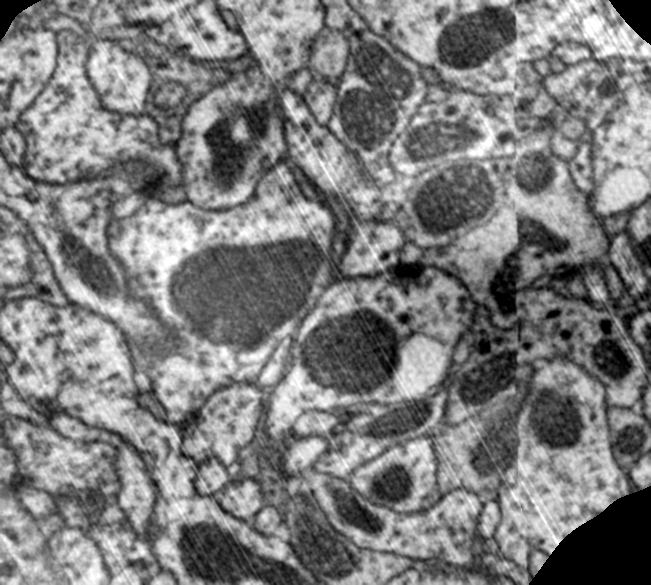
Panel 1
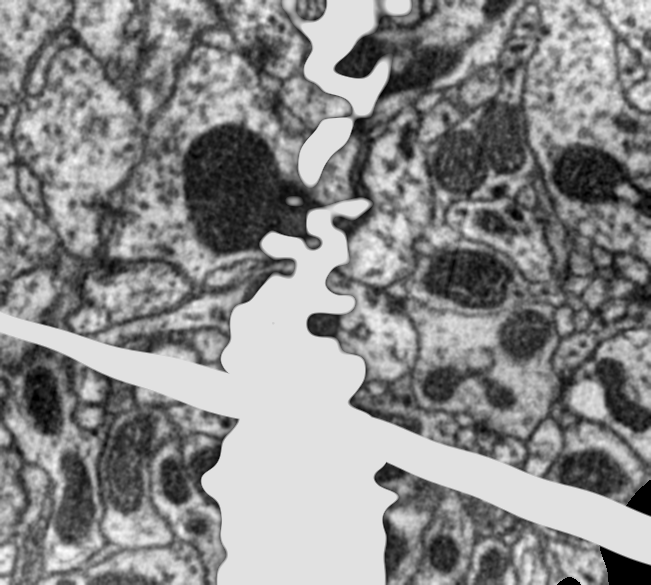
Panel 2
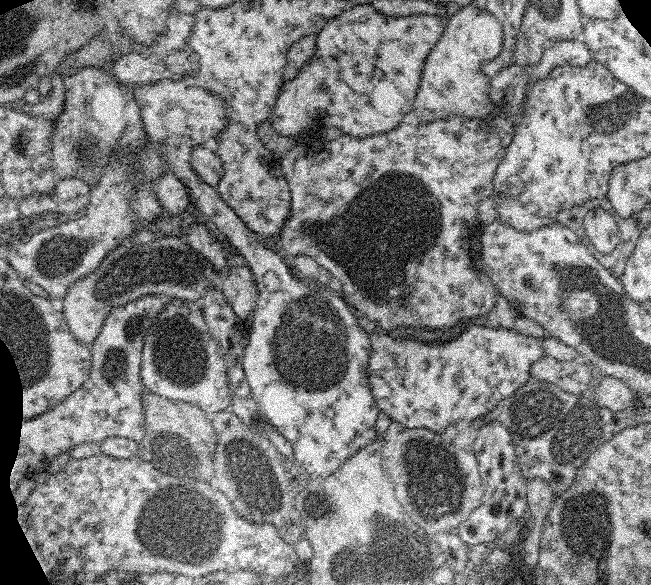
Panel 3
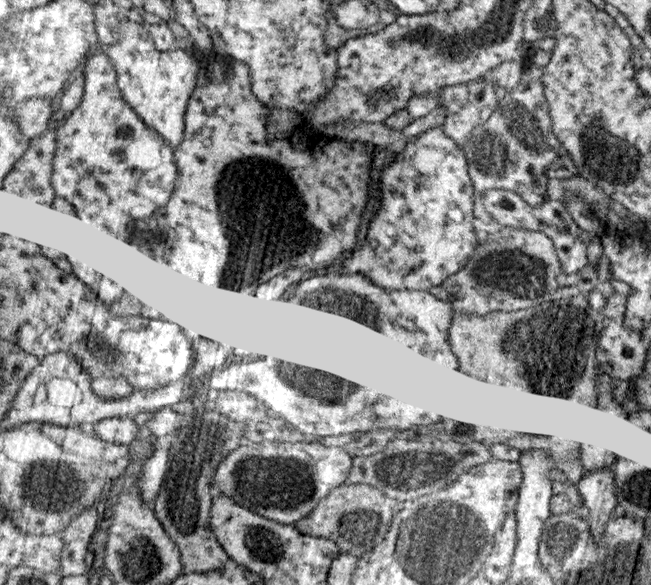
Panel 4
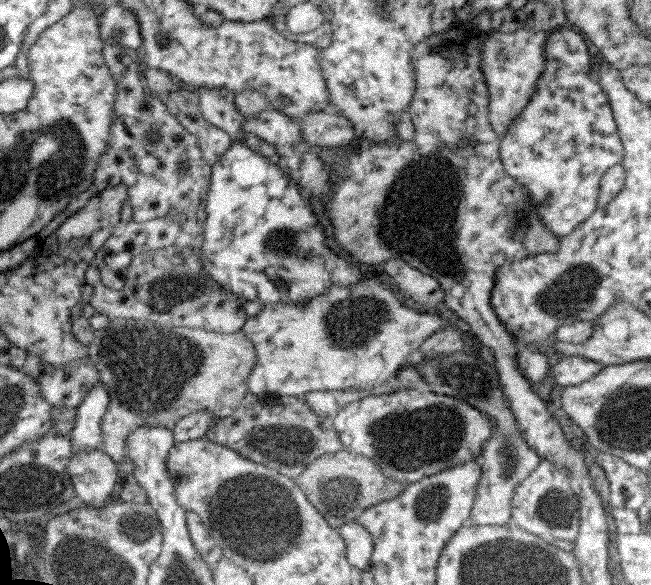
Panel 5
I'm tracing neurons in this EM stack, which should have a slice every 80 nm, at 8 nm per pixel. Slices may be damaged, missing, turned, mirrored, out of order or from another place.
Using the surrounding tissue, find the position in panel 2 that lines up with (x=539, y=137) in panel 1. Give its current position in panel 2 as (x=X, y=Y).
(x=557, y=308)

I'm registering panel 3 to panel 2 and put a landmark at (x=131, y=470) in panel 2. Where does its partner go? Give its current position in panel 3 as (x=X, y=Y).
(x=133, y=278)

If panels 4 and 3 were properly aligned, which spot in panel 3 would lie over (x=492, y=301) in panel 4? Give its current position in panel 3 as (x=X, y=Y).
(x=395, y=475)

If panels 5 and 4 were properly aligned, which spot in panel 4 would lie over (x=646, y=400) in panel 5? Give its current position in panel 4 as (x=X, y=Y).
(x=38, y=468)

